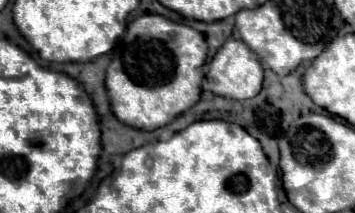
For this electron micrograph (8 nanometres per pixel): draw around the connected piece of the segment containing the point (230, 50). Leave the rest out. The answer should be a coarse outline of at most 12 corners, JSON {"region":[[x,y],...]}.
{"region":[[232,37],[206,67],[212,93],[256,97],[264,71]]}

